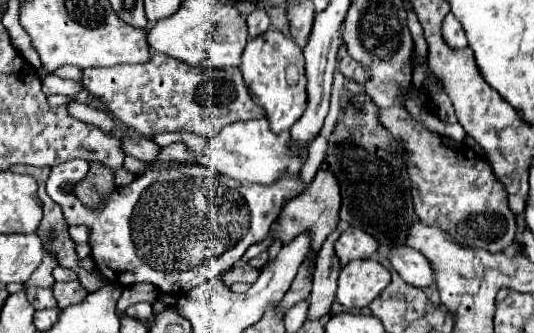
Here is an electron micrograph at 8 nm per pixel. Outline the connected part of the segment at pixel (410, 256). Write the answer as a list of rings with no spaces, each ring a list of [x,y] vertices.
[[[407,245],[393,247],[389,259],[395,271],[401,275],[401,279],[411,283],[413,287],[427,289],[431,283],[435,283],[435,271],[431,261],[427,261],[427,257],[417,249],[411,249]]]

